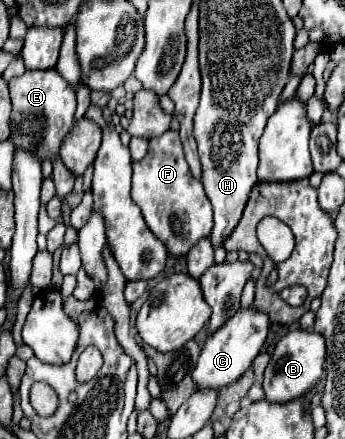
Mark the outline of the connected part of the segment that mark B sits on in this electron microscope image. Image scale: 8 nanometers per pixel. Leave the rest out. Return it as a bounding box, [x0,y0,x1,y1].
[262,330,326,404]

